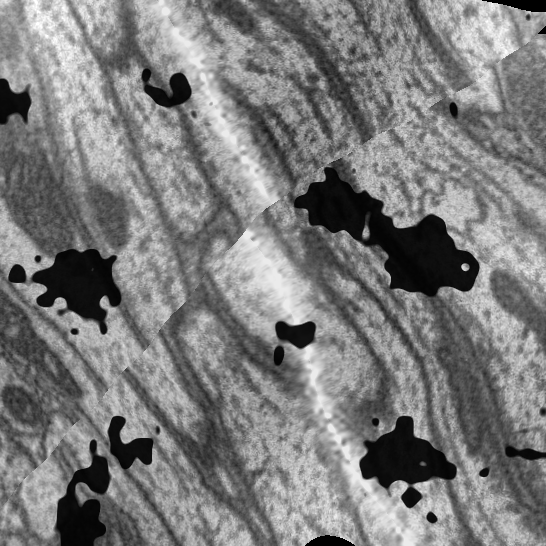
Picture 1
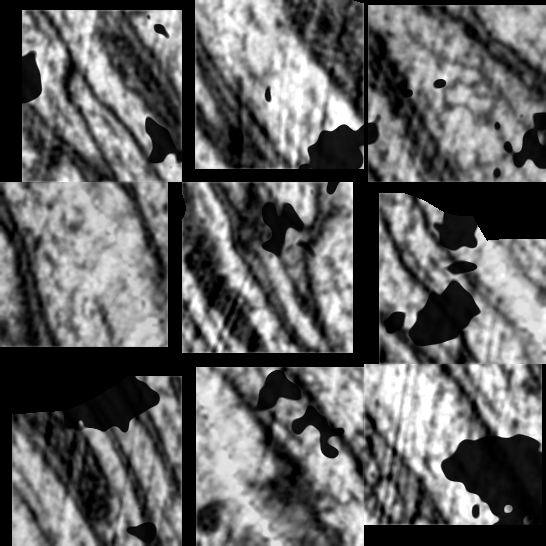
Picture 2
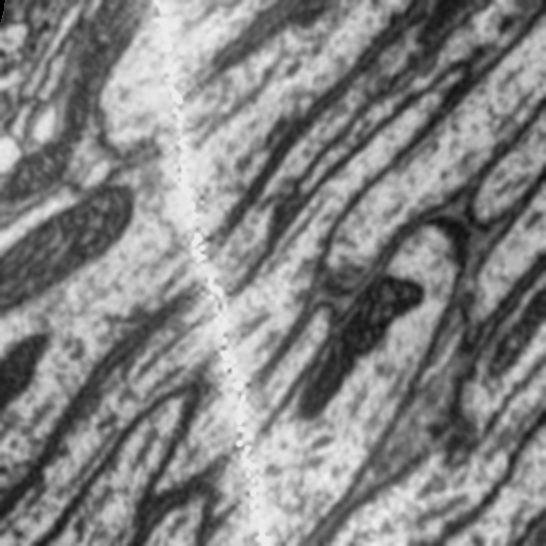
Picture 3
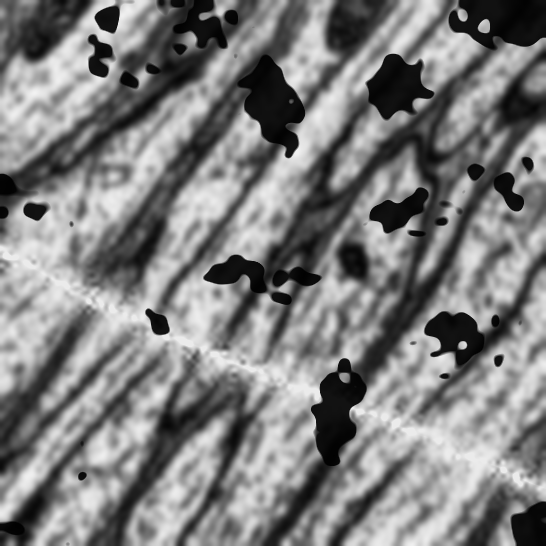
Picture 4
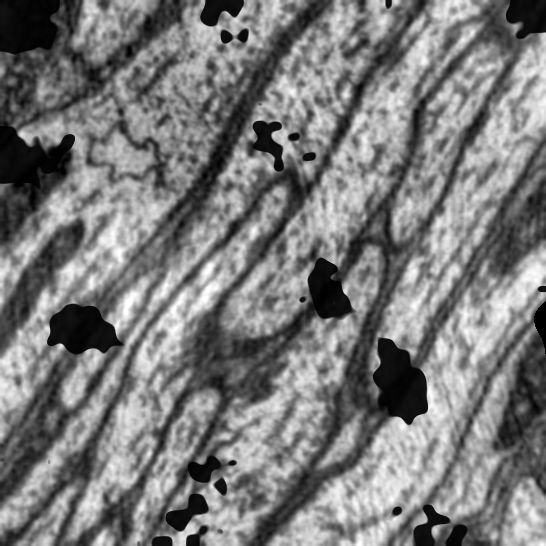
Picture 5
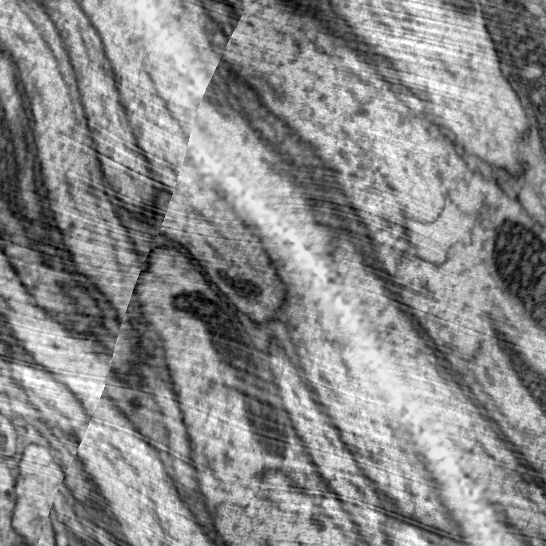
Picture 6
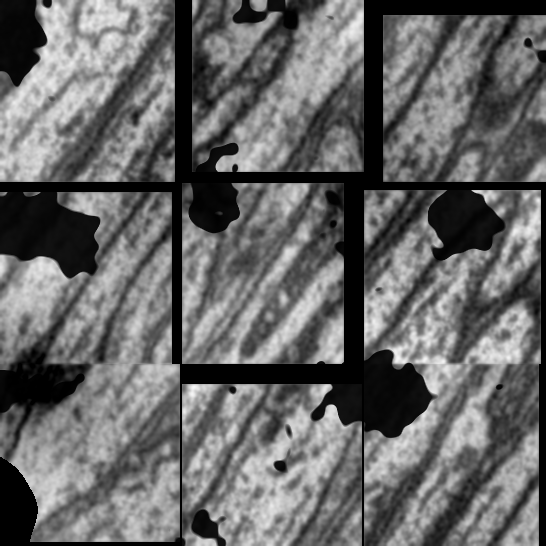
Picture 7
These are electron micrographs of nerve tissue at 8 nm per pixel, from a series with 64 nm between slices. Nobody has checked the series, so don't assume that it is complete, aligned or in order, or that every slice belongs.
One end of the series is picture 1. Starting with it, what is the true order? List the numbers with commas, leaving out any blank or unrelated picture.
1, 5, 6, 3, 7, 2, 4

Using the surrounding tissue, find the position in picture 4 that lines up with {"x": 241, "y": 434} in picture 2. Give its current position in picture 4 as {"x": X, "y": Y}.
{"x": 340, "y": 165}

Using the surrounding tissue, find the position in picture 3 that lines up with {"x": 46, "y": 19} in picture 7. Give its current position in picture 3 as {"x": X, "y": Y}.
{"x": 131, "y": 203}

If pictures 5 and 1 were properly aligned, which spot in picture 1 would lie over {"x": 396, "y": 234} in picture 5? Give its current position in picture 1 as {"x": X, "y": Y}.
{"x": 195, "y": 212}

